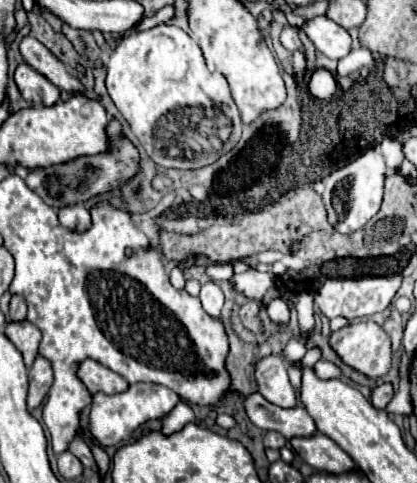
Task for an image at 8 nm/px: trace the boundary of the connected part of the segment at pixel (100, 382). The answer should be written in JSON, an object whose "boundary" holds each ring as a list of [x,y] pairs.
{"boundary":[[[85,359],[79,365],[79,377],[81,381],[87,385],[87,389],[91,391],[91,395],[95,395],[97,391],[103,393],[123,393],[129,389],[129,383],[115,371],[107,369],[105,365],[93,361],[93,359]]]}

